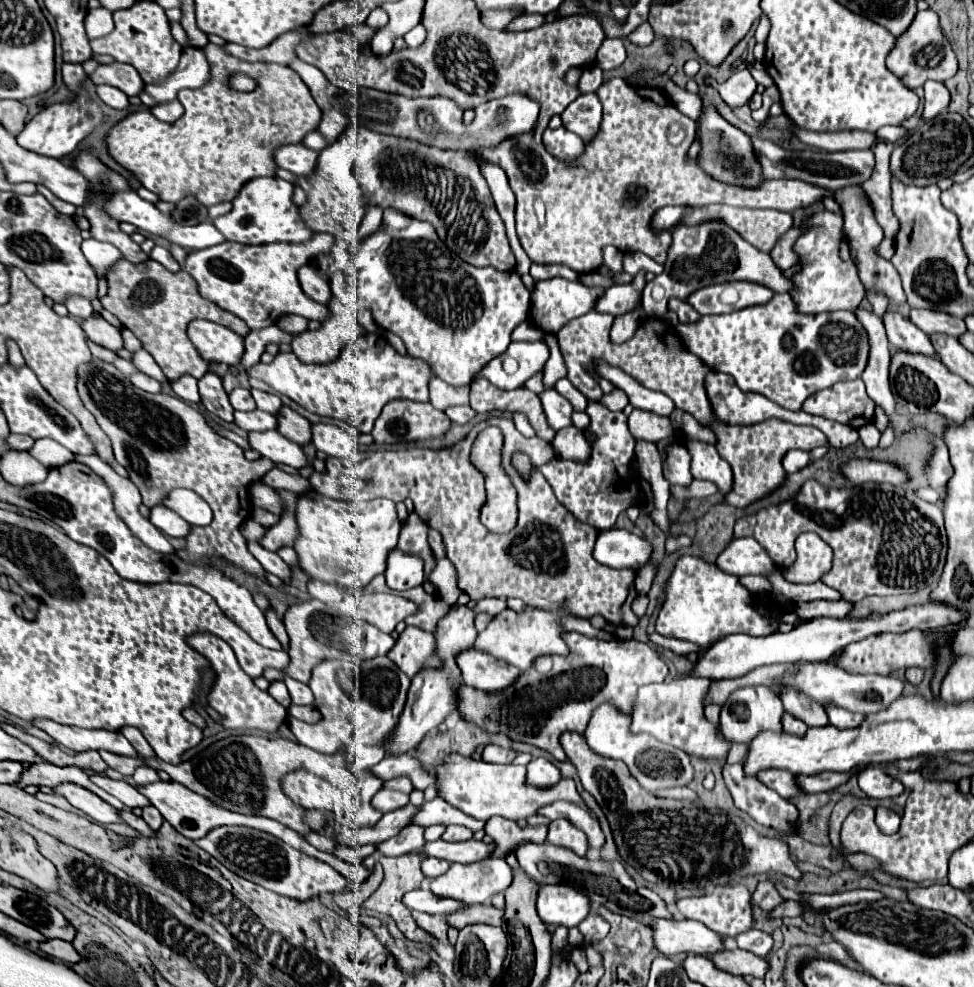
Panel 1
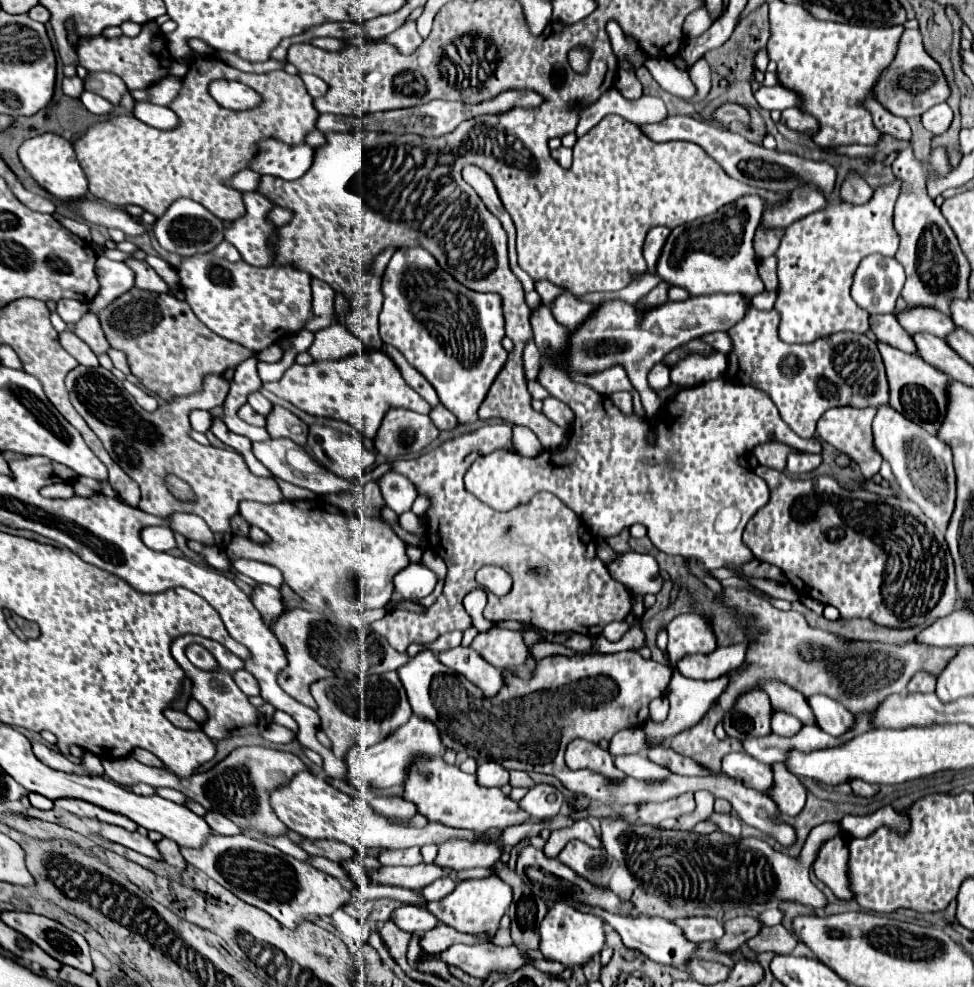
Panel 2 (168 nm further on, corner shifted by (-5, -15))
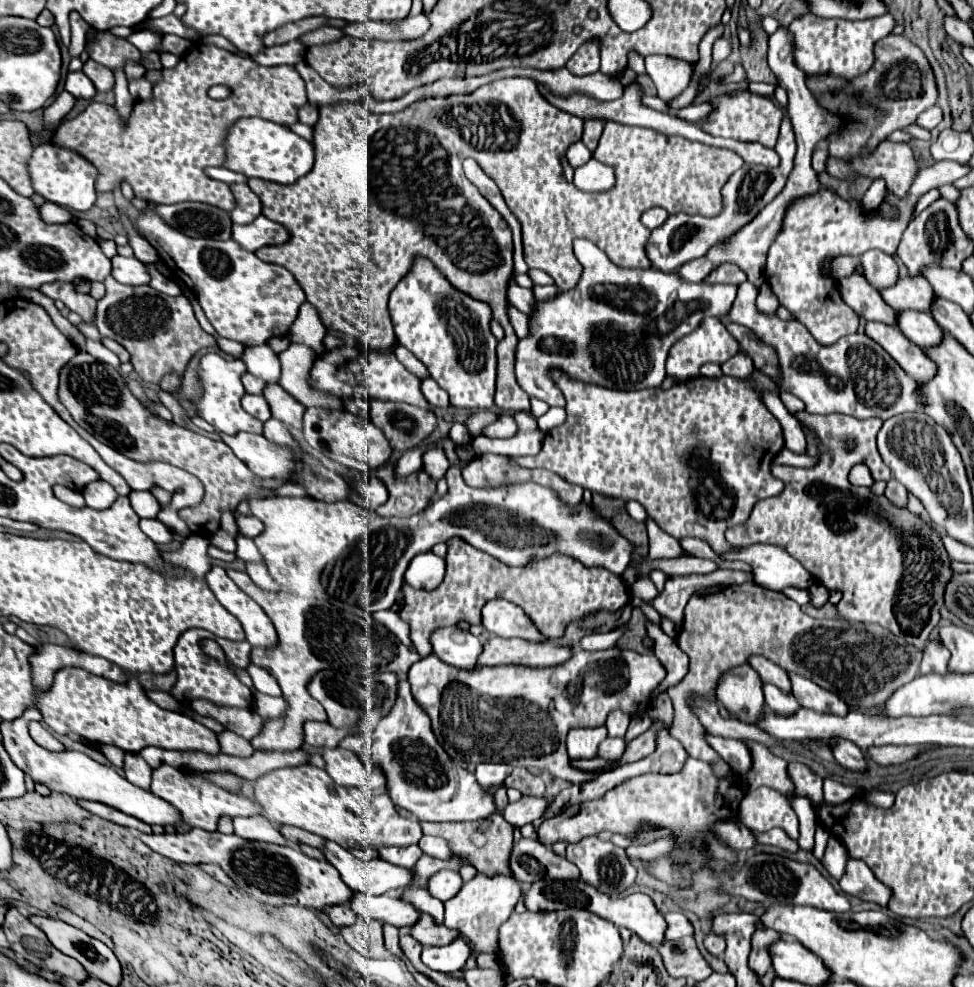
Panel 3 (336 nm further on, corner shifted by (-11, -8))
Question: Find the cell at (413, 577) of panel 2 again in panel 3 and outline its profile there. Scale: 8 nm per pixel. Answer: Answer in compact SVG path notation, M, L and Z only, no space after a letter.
M433 551L419 553L415 561L411 561L405 581L415 589L435 589L445 577L445 561L437 557Z

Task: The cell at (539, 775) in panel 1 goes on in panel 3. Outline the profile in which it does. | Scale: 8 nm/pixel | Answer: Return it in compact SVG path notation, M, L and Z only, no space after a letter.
M521 797L517 803L509 803L503 811L503 817L515 829L521 829L527 823L539 819L549 807L547 797Z

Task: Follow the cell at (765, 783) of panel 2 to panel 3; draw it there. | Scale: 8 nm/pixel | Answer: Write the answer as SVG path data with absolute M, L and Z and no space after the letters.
M707 735L707 741L719 753L719 757L731 765L731 769L739 771L741 775L751 769L751 753L743 741L723 739L717 735Z

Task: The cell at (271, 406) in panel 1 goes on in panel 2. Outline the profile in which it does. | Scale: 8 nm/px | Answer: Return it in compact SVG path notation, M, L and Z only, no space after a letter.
M259 392L249 394L249 400L247 400L247 402L255 408L255 412L259 412L259 414L263 414L263 416L269 416L269 412L271 412L271 408L273 408L273 404L271 404L267 398L263 398Z

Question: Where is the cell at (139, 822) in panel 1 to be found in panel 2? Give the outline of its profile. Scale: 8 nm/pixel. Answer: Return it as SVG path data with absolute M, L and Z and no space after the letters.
M163 838L161 842L157 842L157 850L161 852L161 856L163 856L163 860L167 864L171 864L171 866L175 866L179 870L185 870L185 860L183 860L183 856L179 852L179 846L173 840Z

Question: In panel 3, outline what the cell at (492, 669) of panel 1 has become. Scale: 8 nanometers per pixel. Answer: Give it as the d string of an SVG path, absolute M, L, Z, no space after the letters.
M443 627L431 635L433 653L457 669L473 669L481 653L481 641L459 627Z

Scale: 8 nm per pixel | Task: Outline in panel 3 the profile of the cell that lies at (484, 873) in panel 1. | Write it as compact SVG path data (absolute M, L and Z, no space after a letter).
M477 873L471 881L467 881L461 891L445 903L445 927L459 931L467 939L475 943L477 951L497 953L497 937L499 927L515 909L515 903L521 897L521 883L509 875L493 875L487 877Z

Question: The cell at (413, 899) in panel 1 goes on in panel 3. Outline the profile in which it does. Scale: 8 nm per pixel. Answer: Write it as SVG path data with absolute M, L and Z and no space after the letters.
M353 893L349 907L355 911L357 917L365 921L381 921L395 927L411 927L419 919L419 911L411 903L391 895L371 897L363 893Z

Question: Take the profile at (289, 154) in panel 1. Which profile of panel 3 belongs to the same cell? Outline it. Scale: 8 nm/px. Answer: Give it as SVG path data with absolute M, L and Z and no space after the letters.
M239 119L227 129L223 165L235 173L245 175L247 179L257 177L279 185L291 185L305 177L313 167L313 145L295 135L289 127L265 119Z

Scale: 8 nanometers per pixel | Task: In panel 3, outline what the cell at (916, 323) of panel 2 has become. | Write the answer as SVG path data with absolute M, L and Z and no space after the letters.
M923 275L899 277L893 287L881 289L879 293L895 311L903 311L903 309L915 309L925 313L931 311L933 289Z

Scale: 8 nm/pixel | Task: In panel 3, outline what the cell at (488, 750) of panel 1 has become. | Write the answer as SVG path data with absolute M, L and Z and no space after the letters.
M481 763L475 771L475 777L477 777L479 785L491 787L491 785L501 785L511 771L513 771L513 767L507 763L499 763L499 765L497 763Z

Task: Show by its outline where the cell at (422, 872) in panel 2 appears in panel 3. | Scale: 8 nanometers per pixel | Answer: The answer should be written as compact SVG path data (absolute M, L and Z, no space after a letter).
M325 841L321 853L325 855L327 863L331 863L339 871L343 883L351 891L359 891L365 895L385 895L397 893L413 881L411 869L391 865L379 857L361 861L335 841Z

